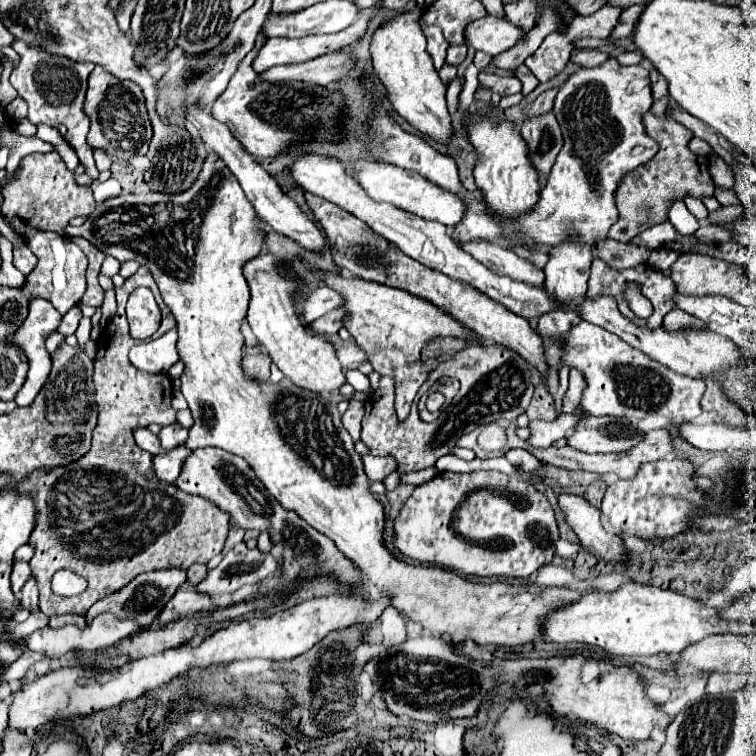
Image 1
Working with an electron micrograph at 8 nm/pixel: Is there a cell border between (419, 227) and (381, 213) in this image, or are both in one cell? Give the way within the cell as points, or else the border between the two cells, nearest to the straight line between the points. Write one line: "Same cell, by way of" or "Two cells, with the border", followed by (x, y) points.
Same cell, by way of (400, 216)

